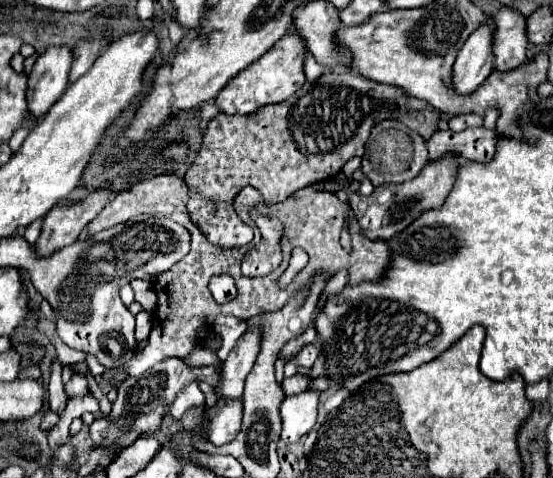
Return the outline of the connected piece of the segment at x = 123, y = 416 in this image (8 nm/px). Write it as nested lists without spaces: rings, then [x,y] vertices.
[[[171,356],[171,358],[163,358],[153,368],[149,368],[143,376],[135,378],[135,384],[133,384],[133,378],[125,378],[119,392],[117,392],[117,400],[111,406],[109,416],[95,418],[95,422],[91,424],[93,444],[97,448],[111,446],[111,450],[109,450],[111,462],[117,460],[119,452],[125,450],[127,446],[131,446],[137,438],[157,432],[163,418],[169,414],[169,404],[177,398],[177,394],[189,382],[195,382],[199,376],[205,378],[205,372],[207,372],[205,368],[193,368],[193,366],[185,364],[185,360]]]

